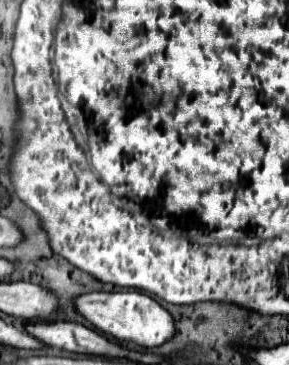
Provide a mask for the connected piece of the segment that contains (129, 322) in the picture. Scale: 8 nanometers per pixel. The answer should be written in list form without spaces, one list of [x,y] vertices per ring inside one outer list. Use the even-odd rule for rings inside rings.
[[[90,292],[74,302],[80,316],[94,324],[104,334],[114,336],[116,340],[136,342],[144,348],[162,346],[174,338],[176,326],[168,310],[164,310],[154,298],[142,292]]]

